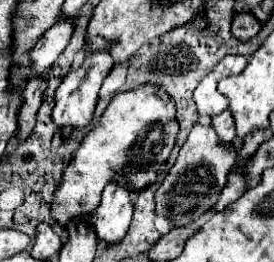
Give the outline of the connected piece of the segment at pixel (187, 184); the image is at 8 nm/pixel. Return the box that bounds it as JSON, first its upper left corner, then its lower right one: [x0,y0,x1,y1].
[156,124,238,220]

